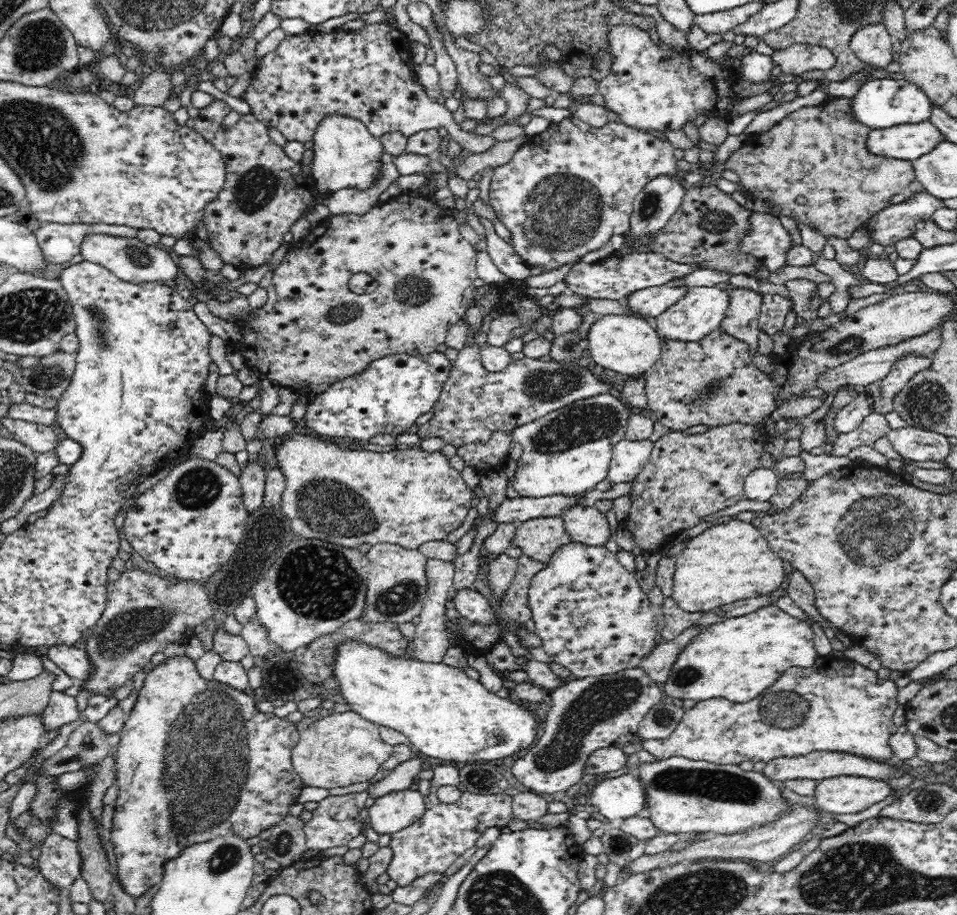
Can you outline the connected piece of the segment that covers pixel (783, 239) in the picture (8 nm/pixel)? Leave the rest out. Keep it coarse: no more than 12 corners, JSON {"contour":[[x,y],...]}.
{"contour":[[752,212],[741,250],[770,274],[788,266],[792,229]]}

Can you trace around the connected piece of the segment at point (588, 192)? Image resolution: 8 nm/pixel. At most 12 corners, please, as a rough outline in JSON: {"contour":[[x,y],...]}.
{"contour":[[575,116],[493,170],[489,205],[550,273],[628,232],[675,146]]}

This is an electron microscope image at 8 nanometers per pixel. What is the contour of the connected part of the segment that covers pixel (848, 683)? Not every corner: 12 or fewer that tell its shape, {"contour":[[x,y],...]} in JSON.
{"contour":[[818,656],[748,702],[698,701],[656,760],[892,762],[898,686]]}

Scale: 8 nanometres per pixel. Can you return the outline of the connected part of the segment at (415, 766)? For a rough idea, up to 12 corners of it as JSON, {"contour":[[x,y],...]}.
{"contour":[[422,759],[401,762],[383,780],[369,786],[380,798],[414,787]]}

